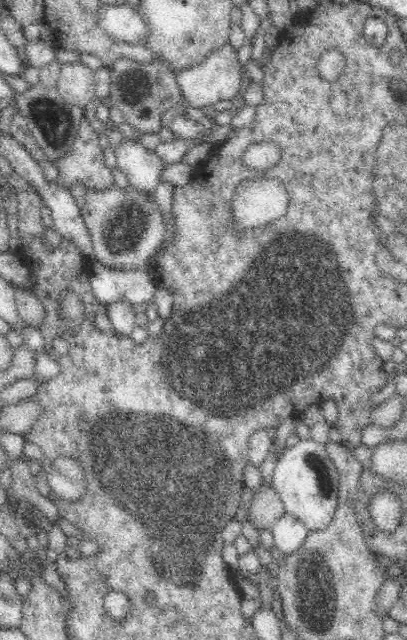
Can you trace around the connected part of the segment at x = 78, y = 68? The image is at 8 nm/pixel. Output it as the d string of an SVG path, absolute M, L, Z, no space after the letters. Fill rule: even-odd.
M79 61L60 65L55 85L67 105L82 108L96 98L94 72Z

